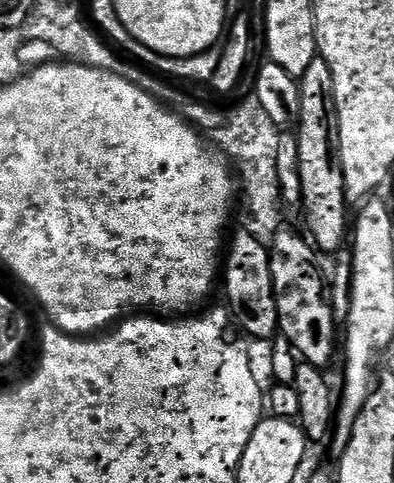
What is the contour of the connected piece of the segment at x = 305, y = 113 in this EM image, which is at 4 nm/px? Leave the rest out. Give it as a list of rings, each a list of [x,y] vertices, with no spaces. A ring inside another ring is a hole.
[[[315,58],[311,65],[307,65],[307,73],[299,77],[301,89],[301,114],[299,124],[301,128],[296,128],[297,144],[299,145],[299,175],[303,181],[303,193],[301,194],[301,207],[305,211],[305,227],[308,238],[318,252],[337,251],[341,247],[341,242],[346,242],[351,231],[351,211],[347,206],[345,198],[345,178],[341,168],[341,154],[339,153],[339,117],[337,116],[337,106],[333,96],[333,78],[331,69],[327,61]]]

